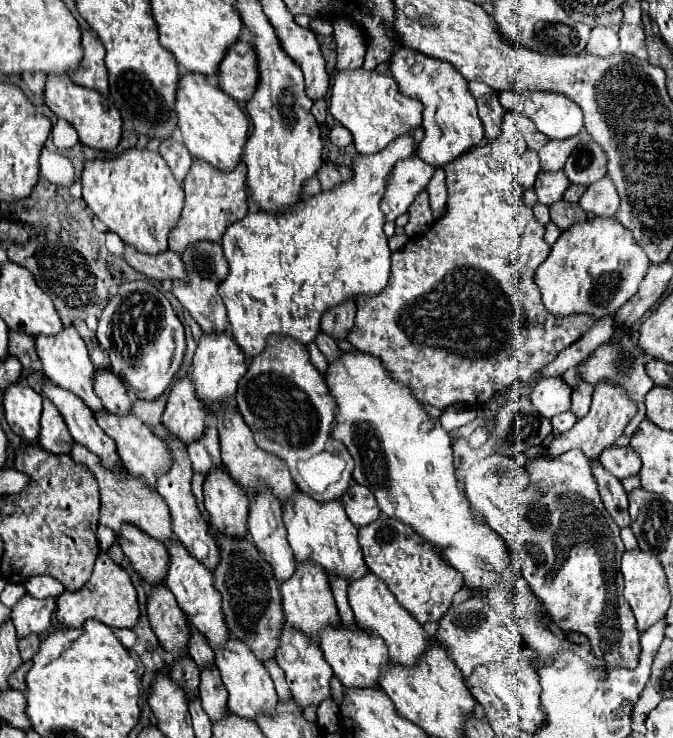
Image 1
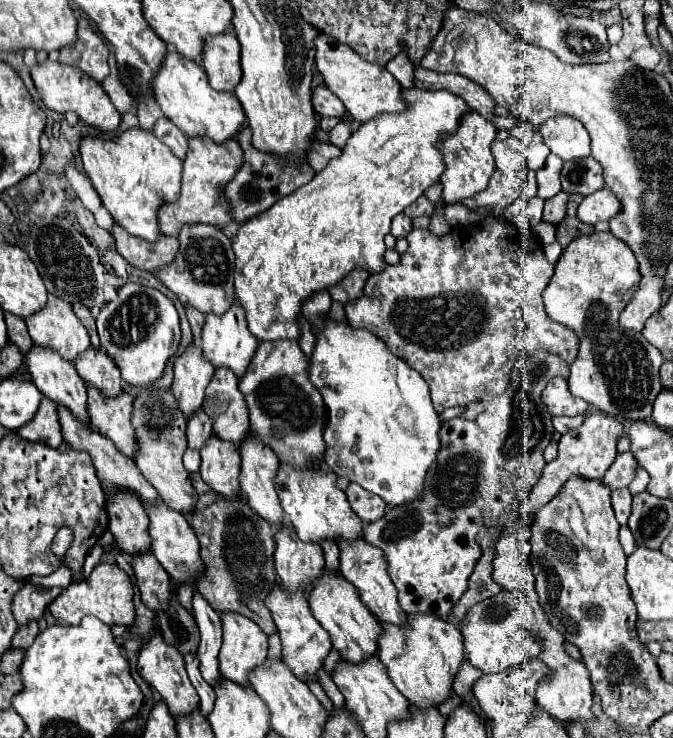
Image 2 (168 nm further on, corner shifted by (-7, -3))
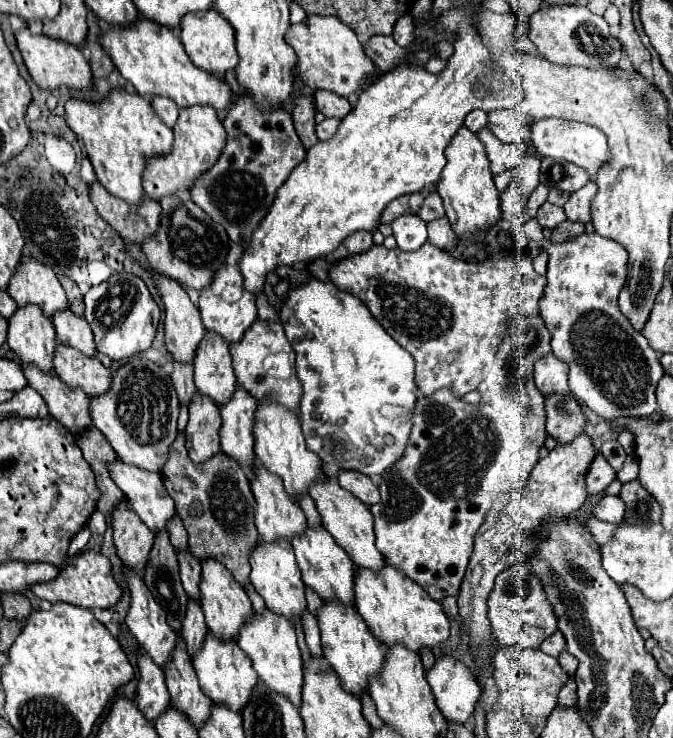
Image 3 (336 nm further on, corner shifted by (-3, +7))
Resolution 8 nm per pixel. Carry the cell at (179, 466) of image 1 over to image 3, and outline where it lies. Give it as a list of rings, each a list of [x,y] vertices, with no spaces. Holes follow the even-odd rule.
[[[131,356],[131,360],[121,362],[111,378],[111,388],[105,394],[89,398],[93,426],[103,432],[121,460],[143,470],[161,472],[159,468],[163,468],[169,446],[177,436],[179,416],[179,400],[171,382],[171,364],[159,366],[145,356]]]

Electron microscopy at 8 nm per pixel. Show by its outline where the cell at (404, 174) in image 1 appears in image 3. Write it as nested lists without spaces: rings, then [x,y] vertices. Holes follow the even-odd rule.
[[[415,214],[397,218],[391,224],[391,228],[393,228],[393,236],[397,240],[397,248],[401,248],[405,252],[413,252],[427,242],[427,226]]]

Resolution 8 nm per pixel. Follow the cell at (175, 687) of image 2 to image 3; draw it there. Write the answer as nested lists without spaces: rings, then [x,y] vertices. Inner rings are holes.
[[[125,568],[123,578],[125,578],[125,584],[131,594],[131,604],[129,604],[129,612],[125,616],[125,624],[129,626],[129,630],[137,638],[137,642],[145,648],[145,652],[155,660],[155,664],[165,666],[167,660],[171,660],[171,652],[175,648],[175,630],[167,624],[167,620],[163,616],[163,608],[159,608],[159,604],[155,604],[155,598],[151,596],[143,578],[137,572],[133,572],[131,568]]]

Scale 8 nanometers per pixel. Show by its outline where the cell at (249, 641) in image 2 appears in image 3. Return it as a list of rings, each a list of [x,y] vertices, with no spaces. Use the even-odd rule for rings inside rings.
[[[203,560],[199,592],[201,592],[201,608],[209,630],[221,640],[235,640],[239,634],[239,628],[253,612],[251,600],[245,594],[245,590],[239,584],[235,584],[235,578],[231,576],[231,572],[227,572],[227,568],[223,568],[223,564],[219,564],[217,560]]]

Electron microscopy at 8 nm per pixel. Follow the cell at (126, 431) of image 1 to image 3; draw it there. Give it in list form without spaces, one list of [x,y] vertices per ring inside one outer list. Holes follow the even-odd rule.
[[[67,344],[55,348],[55,374],[71,388],[83,388],[87,396],[107,392],[111,386],[111,370],[105,368],[97,356],[83,356]]]

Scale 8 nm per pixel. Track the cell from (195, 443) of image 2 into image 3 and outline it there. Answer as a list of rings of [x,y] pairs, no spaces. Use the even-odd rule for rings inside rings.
[[[173,360],[171,380],[173,380],[173,386],[175,386],[175,390],[177,390],[179,400],[187,406],[189,400],[193,398],[193,394],[197,392],[195,384],[193,384],[193,366],[191,366],[191,364],[183,364],[183,362],[175,362],[175,360]]]

